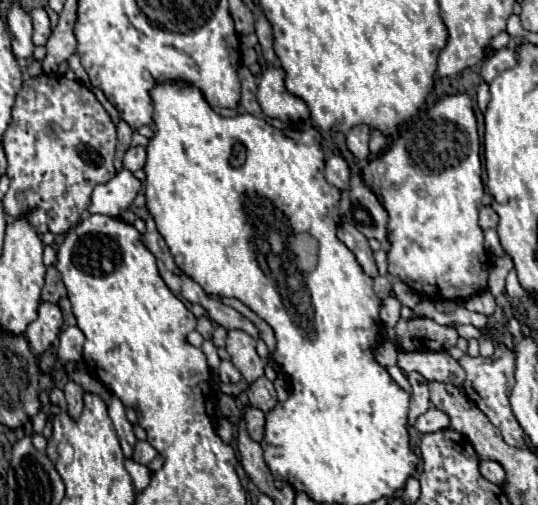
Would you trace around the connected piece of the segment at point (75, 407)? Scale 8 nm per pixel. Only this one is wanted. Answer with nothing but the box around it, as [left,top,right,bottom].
[64,381,84,419]

